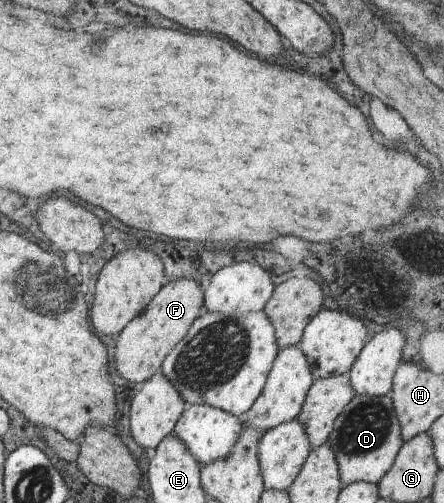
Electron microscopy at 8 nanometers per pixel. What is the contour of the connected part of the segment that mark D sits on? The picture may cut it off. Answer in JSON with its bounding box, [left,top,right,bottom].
[328,394,404,487]

